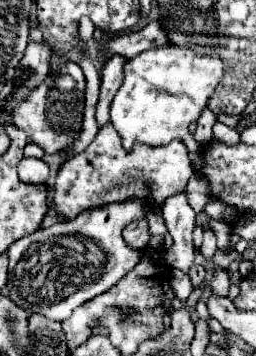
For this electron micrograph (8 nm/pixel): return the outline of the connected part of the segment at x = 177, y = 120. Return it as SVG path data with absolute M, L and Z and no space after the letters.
M157 47L143 51L123 65L123 83L111 103L111 123L121 135L125 151L133 149L133 143L165 145L173 139L183 139L196 172L201 167L199 144L187 131L191 121L197 121L207 107L207 99L213 95L217 83L223 77L223 63L217 57L199 57L187 47Z

